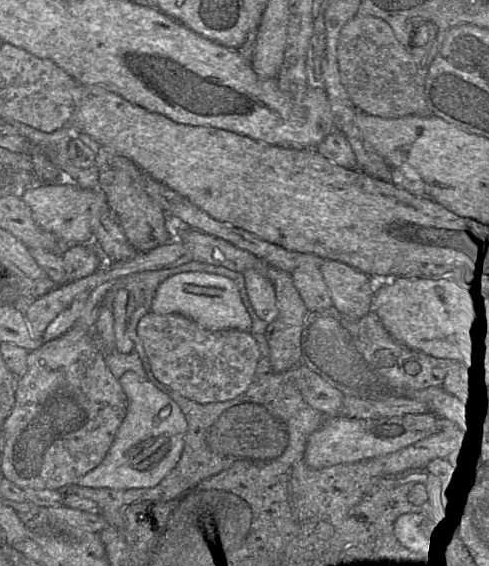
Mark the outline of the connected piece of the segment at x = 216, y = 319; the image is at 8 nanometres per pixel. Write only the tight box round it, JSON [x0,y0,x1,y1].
[150,272,252,331]

